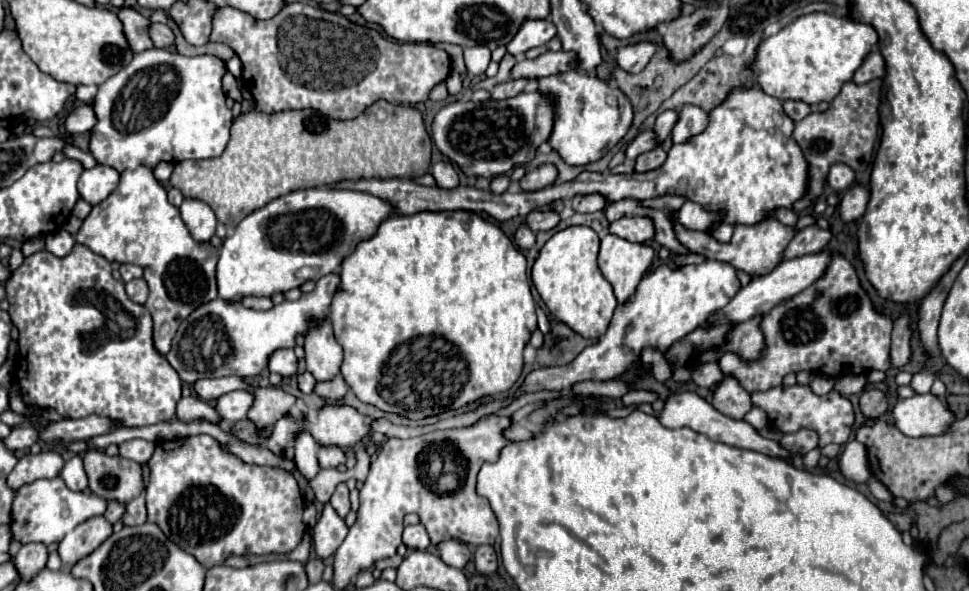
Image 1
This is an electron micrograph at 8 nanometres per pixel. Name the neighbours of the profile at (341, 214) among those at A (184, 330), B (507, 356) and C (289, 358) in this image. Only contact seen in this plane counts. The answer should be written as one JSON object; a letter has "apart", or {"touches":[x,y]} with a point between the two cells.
{"A":{"touches":[326,274]},"B":{"touches":[362,240]},"C":"apart"}

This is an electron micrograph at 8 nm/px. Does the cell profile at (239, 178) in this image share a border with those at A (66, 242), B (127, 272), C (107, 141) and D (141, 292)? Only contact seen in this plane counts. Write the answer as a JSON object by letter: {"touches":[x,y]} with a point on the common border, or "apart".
{"A":"apart","B":"apart","C":{"touches":[214,156]},"D":"apart"}

